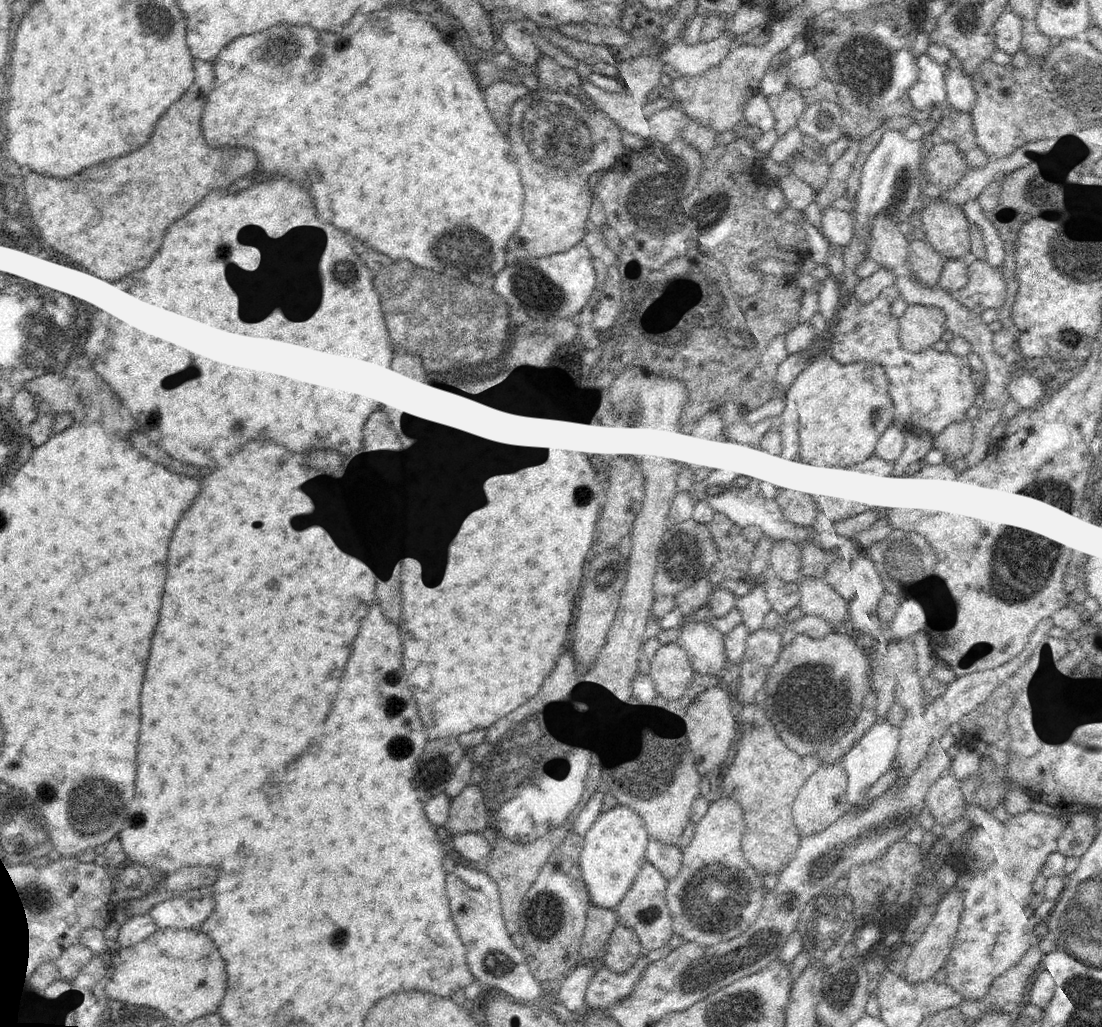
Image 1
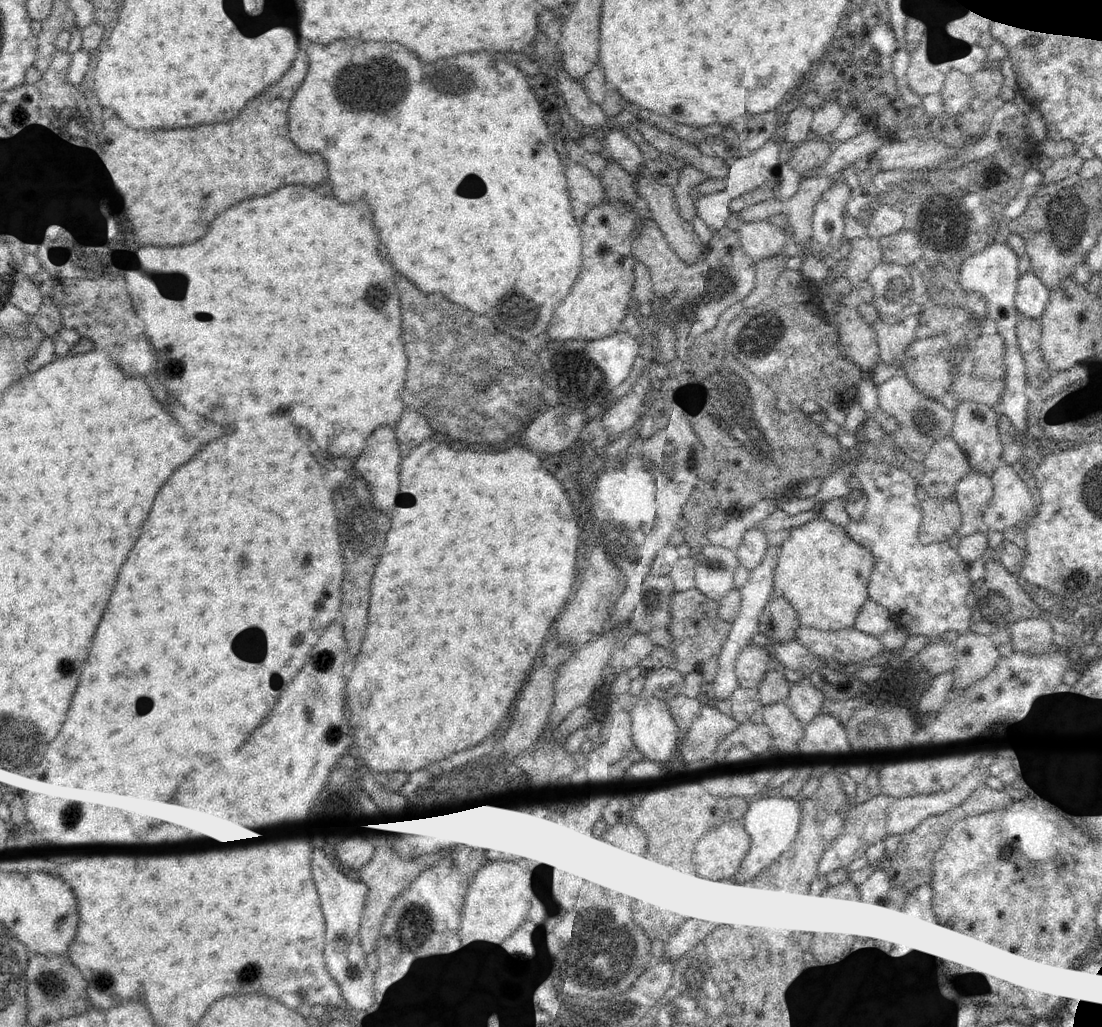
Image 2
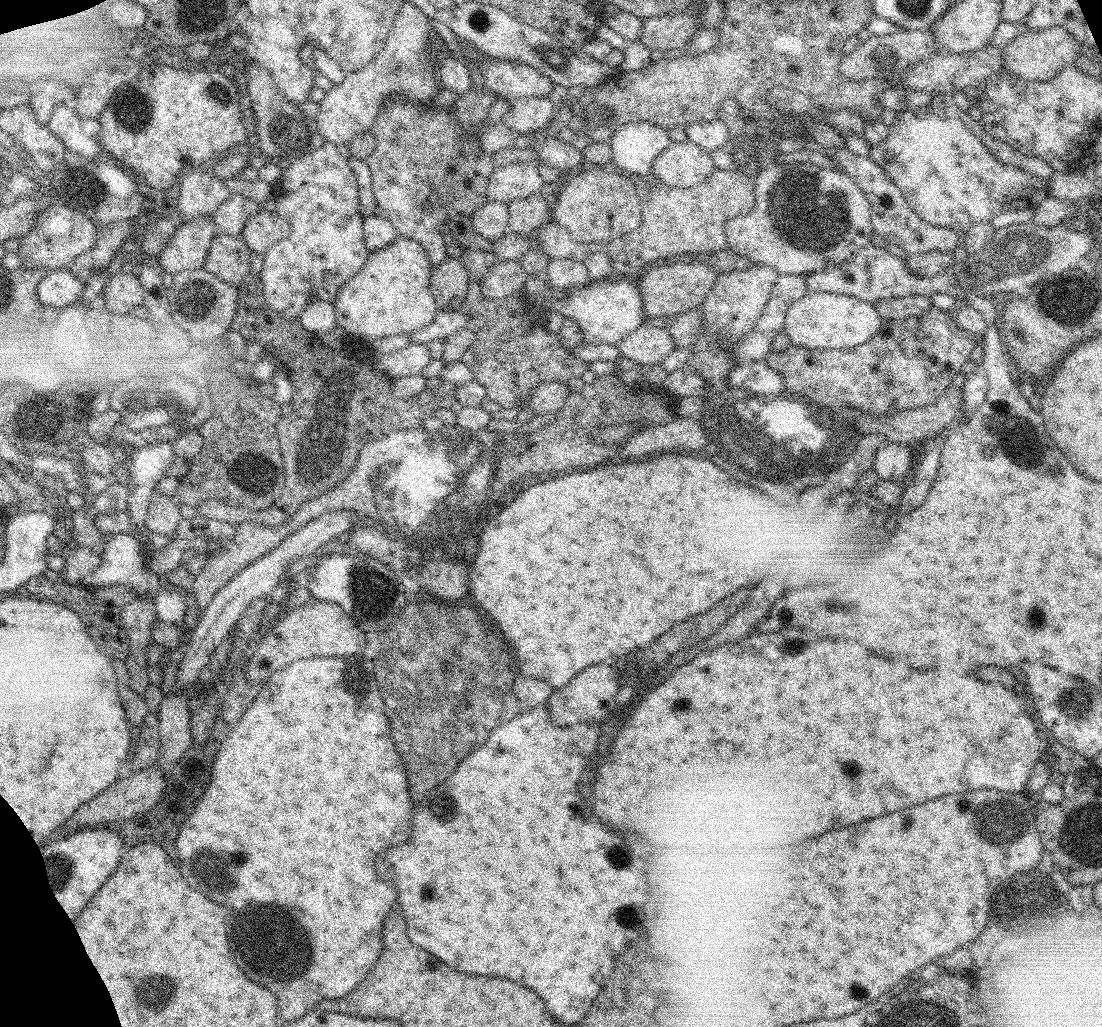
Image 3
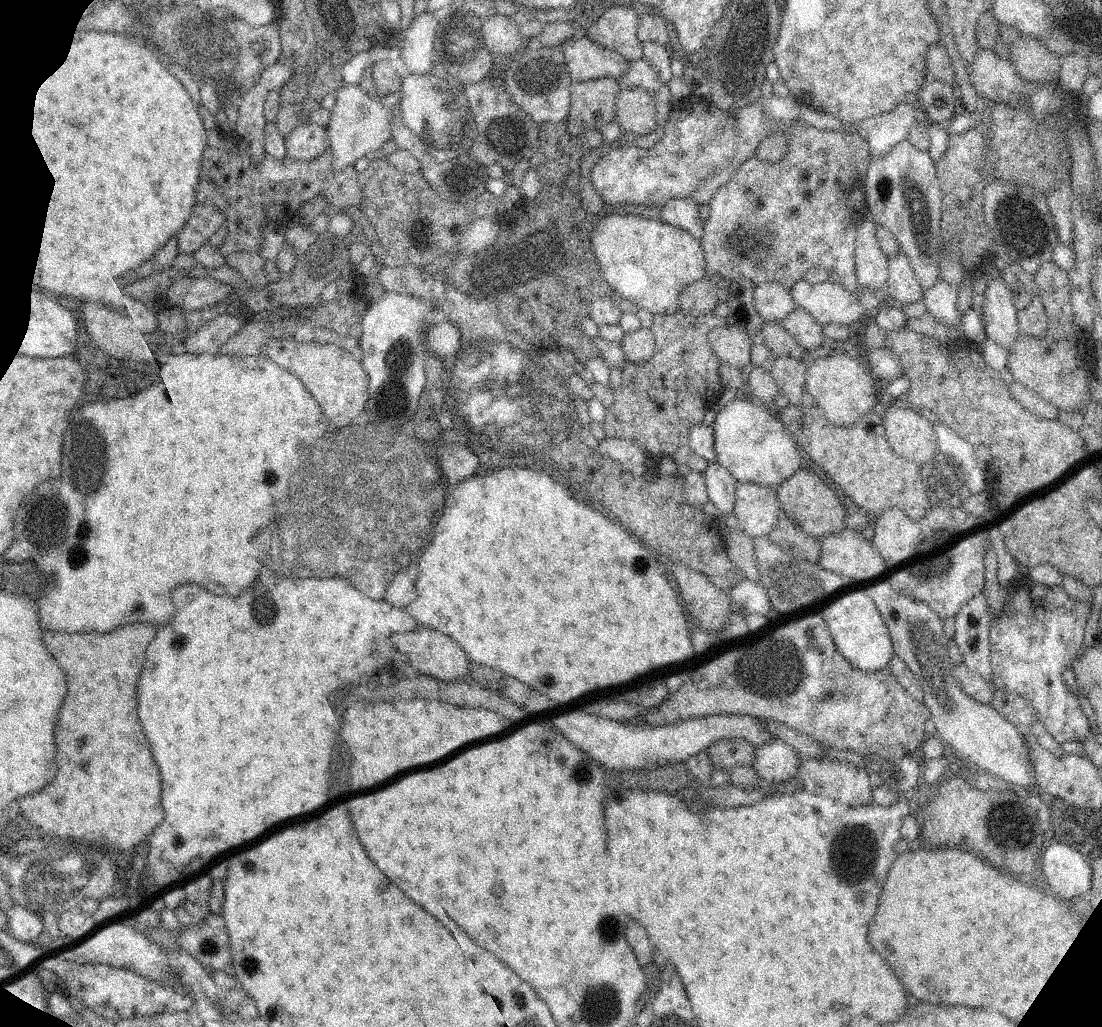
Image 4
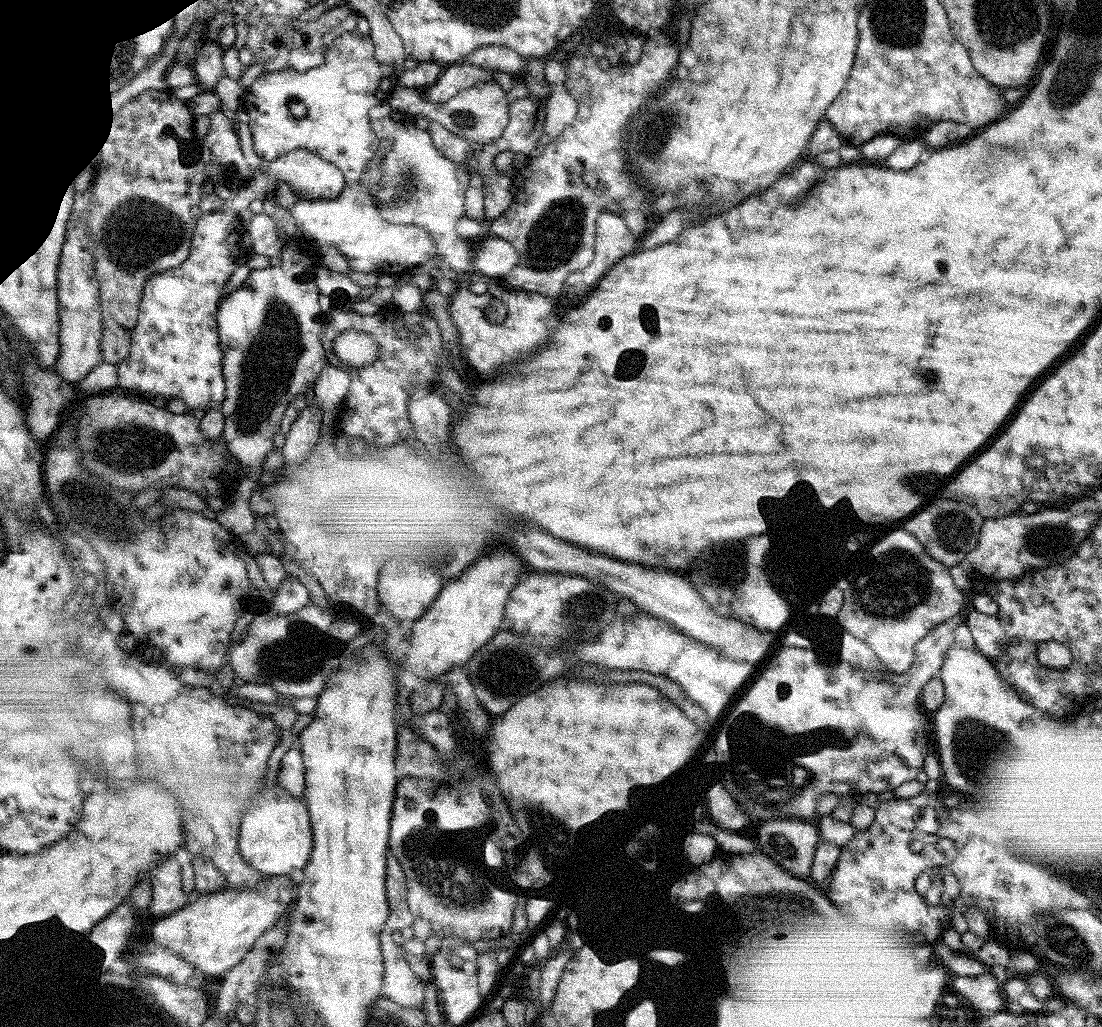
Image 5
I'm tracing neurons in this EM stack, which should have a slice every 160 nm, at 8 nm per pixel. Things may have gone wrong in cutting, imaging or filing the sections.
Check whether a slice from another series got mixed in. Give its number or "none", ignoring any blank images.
5

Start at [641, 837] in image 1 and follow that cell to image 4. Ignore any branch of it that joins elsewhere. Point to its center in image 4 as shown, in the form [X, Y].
[860, 633]

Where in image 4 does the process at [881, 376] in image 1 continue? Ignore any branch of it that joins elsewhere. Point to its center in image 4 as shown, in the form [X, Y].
[650, 262]

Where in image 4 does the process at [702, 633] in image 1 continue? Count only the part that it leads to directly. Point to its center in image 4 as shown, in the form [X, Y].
[752, 442]

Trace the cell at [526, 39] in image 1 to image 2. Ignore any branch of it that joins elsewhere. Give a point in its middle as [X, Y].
[625, 153]

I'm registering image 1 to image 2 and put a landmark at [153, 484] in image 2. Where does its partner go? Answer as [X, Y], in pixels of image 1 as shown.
[163, 546]

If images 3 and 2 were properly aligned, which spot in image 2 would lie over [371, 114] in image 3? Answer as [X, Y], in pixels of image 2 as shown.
[959, 691]

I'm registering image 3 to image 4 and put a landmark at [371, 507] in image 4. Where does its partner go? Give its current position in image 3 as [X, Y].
[458, 662]

